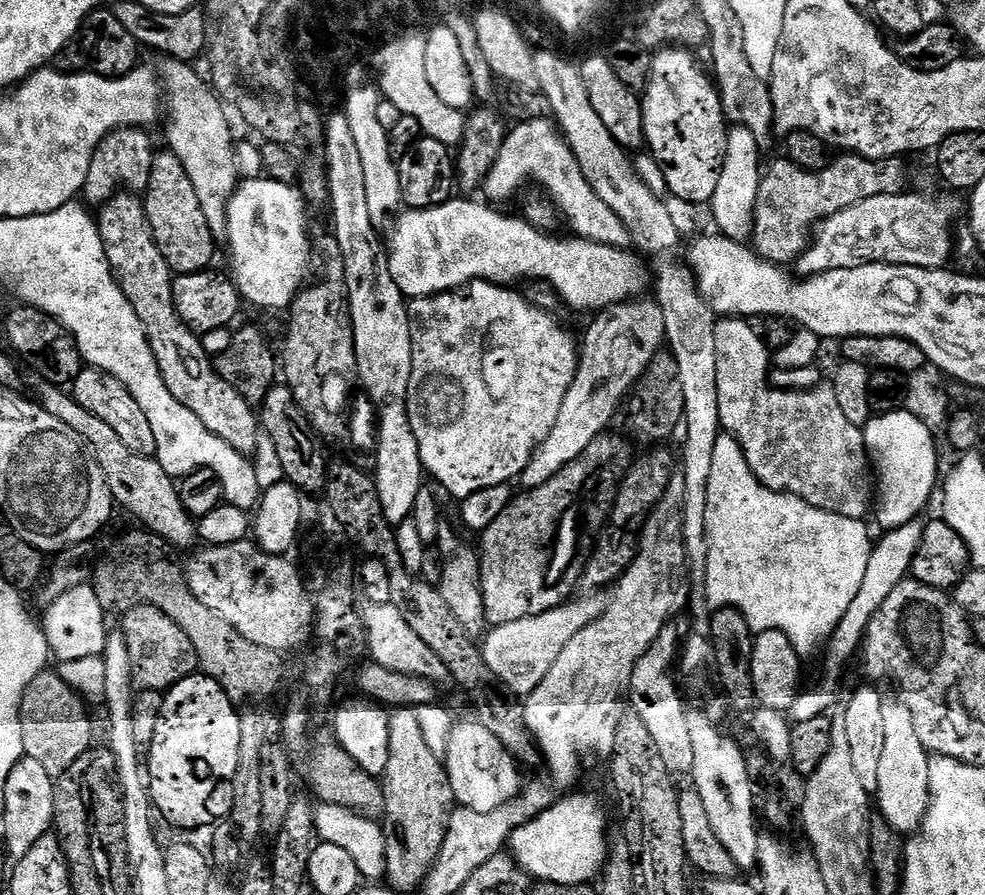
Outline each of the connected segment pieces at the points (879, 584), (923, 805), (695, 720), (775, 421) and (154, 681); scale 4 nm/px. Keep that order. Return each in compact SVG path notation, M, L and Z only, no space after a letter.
M915 520L906 526L891 529L884 534L884 538L875 543L872 549L870 563L866 568L866 575L858 596L851 602L842 622L838 624L826 644L826 664L824 666L824 678L820 686L814 690L800 693L789 708L788 716L793 723L806 722L807 719L827 715L838 700L840 682L842 676L854 654L859 653L863 645L864 635L868 630L869 622L873 620L874 614L881 609L882 603L886 602L894 588L907 579L911 573L914 554L917 553L918 545L922 540L925 523Z
M885 699L882 715L886 725L886 743L882 752L881 768L878 769L878 786L874 793L879 815L895 831L901 834L915 834L920 830L932 801L930 788L930 766L932 760L928 749L922 746L922 738L918 738L918 726L914 722L914 714L904 705L903 699Z
M714 700L689 711L690 738L694 751L694 762L690 766L690 772L694 790L702 798L714 834L729 851L737 869L753 871L759 865L762 835L758 830L760 822L753 798L753 784L750 782L745 749L742 750L720 726L723 714L723 708Z
M720 318L716 321L715 349L718 358L718 418L720 419L721 429L731 439L740 443L740 448L744 452L750 470L759 478L760 483L765 484L770 490L775 492L786 492L790 496L802 498L810 506L814 506L823 512L833 512L842 518L854 518L864 520L874 508L874 472L870 467L868 451L864 445L864 433L861 428L854 426L854 422L846 419L838 403L838 394L834 394L831 386L821 386L811 390L797 390L794 388L778 388L770 386L770 372L768 376L768 364L770 368L770 348L764 345L764 340L751 328L749 321L744 318Z
M157 604L129 608L123 613L122 619L124 619L124 648L128 651L128 668L132 671L132 680L137 684L135 686L137 689L164 692L173 688L178 681L197 675L200 659L194 650L194 642L186 638L186 630L182 630L182 626L178 626L178 622L174 622L174 618L170 618Z

